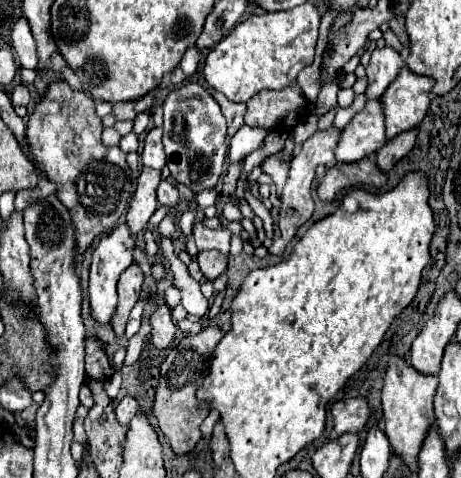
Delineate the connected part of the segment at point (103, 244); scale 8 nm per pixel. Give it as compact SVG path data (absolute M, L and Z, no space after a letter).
M126 225L116 227L110 235L102 237L98 247L92 253L92 265L90 265L90 315L96 323L110 327L112 325L112 315L116 313L116 301L118 301L118 293L116 293L116 283L120 273L132 265L134 257L134 239L130 235L130 229Z

